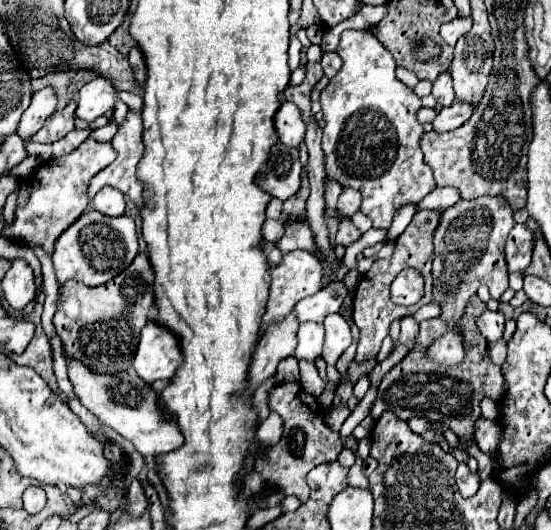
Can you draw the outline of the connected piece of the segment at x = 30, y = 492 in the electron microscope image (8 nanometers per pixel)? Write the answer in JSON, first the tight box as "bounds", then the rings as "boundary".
{"bounds":[23,486,45,514],"boundary":[[[31,486],[23,494],[23,504],[29,514],[39,514],[45,508],[45,492],[39,486]]]}

